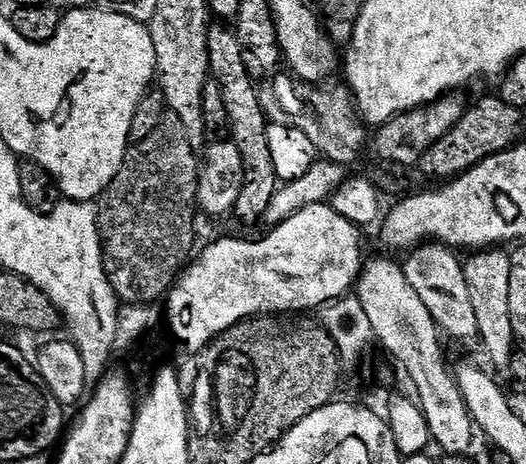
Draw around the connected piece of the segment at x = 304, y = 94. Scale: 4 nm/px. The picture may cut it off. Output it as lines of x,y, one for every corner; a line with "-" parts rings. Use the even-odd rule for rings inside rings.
282,72
275,75
269,84
266,84
270,86
263,85
259,89
259,98
267,119
273,125
294,126
294,114
298,114
298,118
302,118
302,114
318,114
318,118
322,118
322,134
318,134
318,138
314,138
314,134
306,134
309,140
316,146
323,159
352,168
352,165
361,158
365,146
367,149
370,134
361,115
357,112
357,107
350,103
349,87
344,84
338,86
336,82
304,83
291,75
284,74
-
282,94
286,94
286,98
282,98
-
270,106
278,106
278,110
282,110
286,118
278,118
278,114
274,114

